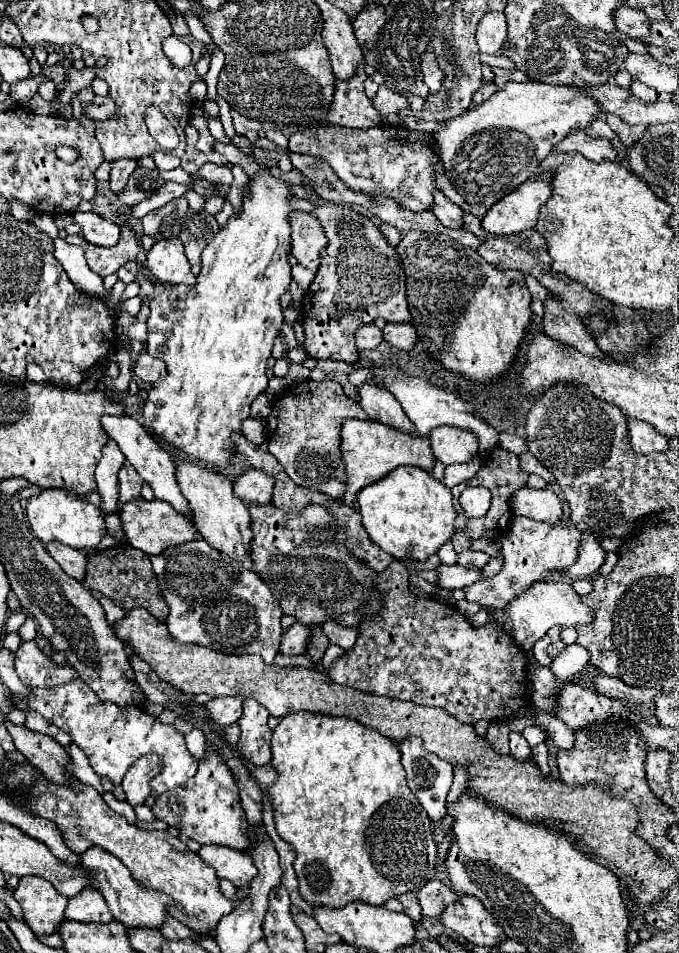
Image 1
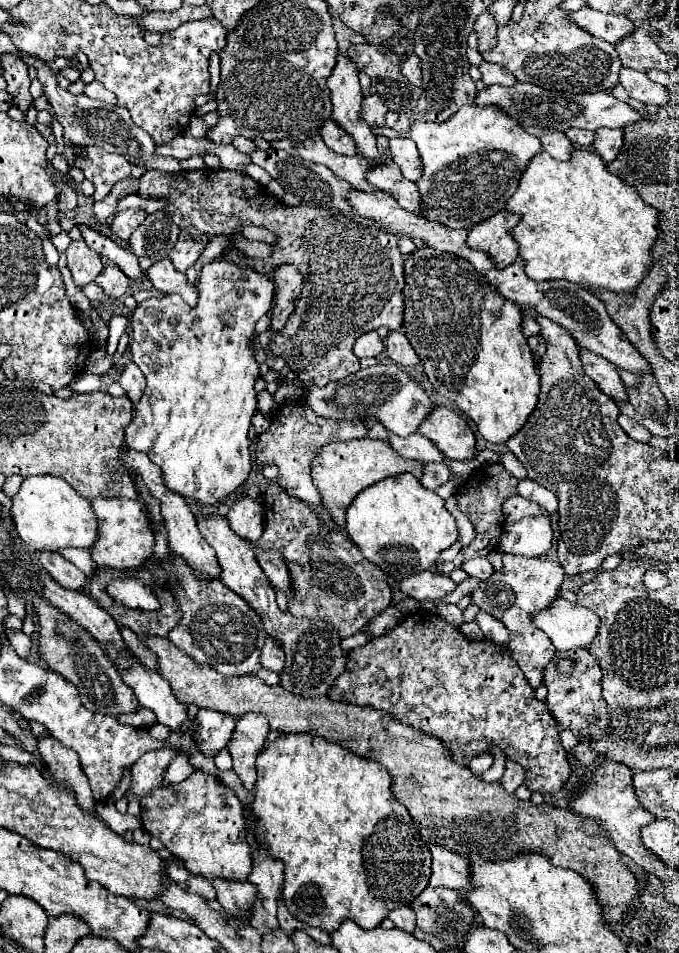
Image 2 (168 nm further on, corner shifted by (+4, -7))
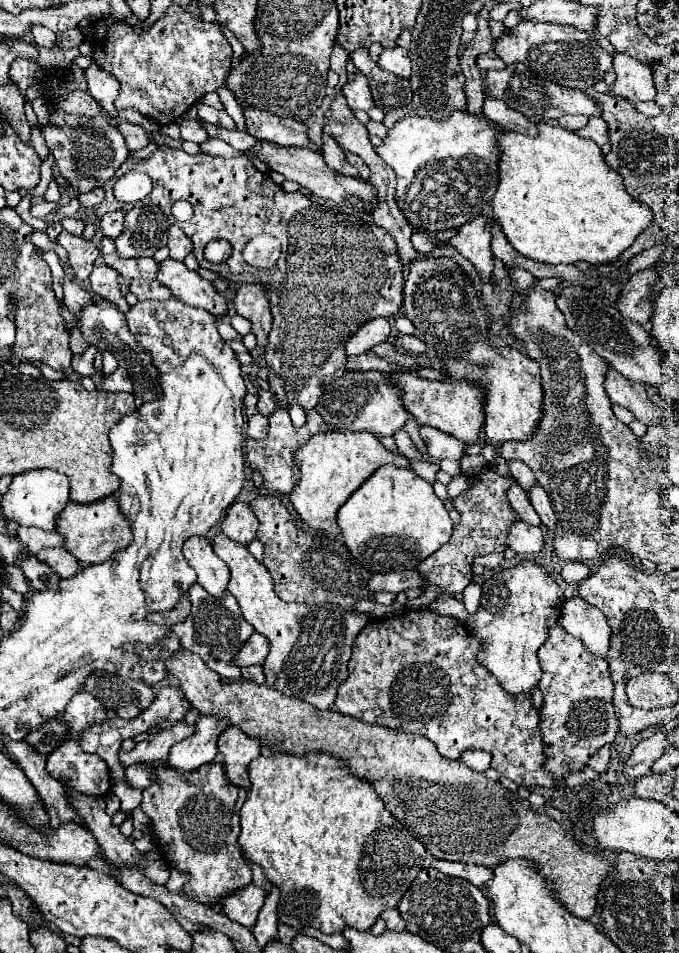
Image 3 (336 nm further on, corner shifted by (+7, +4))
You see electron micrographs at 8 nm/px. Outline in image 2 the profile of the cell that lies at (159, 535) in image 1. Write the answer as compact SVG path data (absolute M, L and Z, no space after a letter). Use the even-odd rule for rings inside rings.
M94 498L90 504L98 520L98 536L90 548L92 560L100 568L140 568L152 554L152 532L144 526L144 508L140 508L140 500Z

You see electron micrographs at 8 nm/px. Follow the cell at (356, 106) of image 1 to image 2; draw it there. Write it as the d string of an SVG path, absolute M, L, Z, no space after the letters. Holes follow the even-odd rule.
M328 120L324 124L320 134L322 134L322 140L326 142L326 146L332 152L344 154L344 156L354 156L356 154L356 146L352 144L352 138L344 136L344 132L340 132L340 128L336 128L336 124L332 124L332 120Z

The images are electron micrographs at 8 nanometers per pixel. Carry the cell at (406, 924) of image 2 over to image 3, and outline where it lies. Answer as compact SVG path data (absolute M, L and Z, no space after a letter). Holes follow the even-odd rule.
M385 909L385 913L381 913L381 919L385 919L387 929L393 929L393 931L405 929L405 921L401 919L401 913L397 913L397 909Z

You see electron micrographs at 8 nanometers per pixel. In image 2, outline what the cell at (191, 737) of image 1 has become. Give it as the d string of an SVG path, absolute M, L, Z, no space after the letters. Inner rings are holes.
M180 750L180 754L176 754L174 760L170 762L170 766L164 770L162 782L164 784L178 784L178 782L186 780L192 772L194 772L194 768L188 764L188 754L184 754Z

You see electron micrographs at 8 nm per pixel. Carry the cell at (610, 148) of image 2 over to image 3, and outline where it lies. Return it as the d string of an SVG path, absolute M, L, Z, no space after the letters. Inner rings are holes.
M591 117L587 127L579 129L577 135L583 137L583 139L593 139L601 147L603 155L607 155L609 149L611 149L611 145L609 145L609 131L607 131L605 121L601 121L601 117Z

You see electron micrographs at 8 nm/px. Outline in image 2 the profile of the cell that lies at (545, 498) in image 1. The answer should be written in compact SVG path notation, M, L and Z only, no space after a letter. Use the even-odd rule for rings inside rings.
M548 516L524 518L506 526L500 536L500 550L520 556L544 556L552 544L552 528Z

